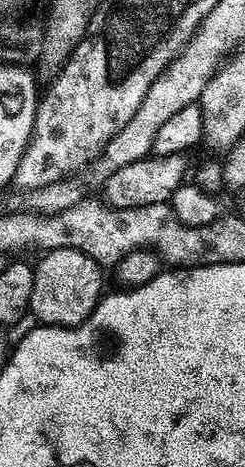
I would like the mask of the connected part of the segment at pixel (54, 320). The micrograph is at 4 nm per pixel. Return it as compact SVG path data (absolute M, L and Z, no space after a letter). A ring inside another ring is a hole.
M64 246L42 253L33 266L33 287L29 309L38 323L49 328L72 328L86 322L103 297L103 268L91 256Z

